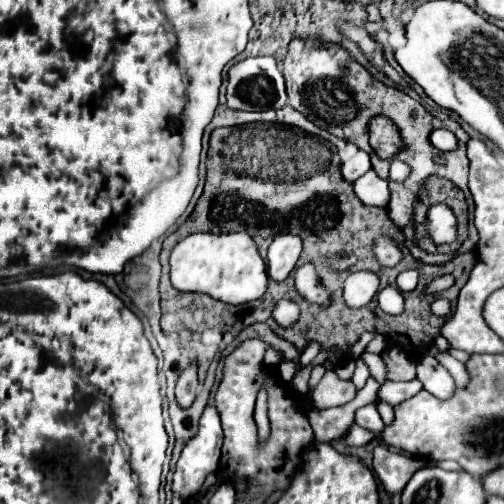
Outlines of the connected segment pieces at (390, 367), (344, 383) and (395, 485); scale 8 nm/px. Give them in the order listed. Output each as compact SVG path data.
M393 346L385 350L385 364L389 380L413 380L415 378L415 360L409 358L405 350Z
M335 372L325 374L321 382L315 388L315 404L317 408L331 408L341 406L349 400L353 400L357 394L357 388L351 380L341 380Z
M377 448L373 468L375 468L379 480L383 482L383 488L387 490L387 494L395 496L395 494L403 492L405 484L413 476L413 472L417 472L425 464L427 462L421 458L413 458L413 456L407 456L401 452L393 454L393 452L387 452L387 448Z

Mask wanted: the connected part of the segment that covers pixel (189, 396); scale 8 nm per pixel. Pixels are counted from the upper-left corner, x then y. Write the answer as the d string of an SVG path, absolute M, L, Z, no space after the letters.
M191 364L179 374L179 380L175 386L175 398L179 408L189 408L193 404L195 388L197 388L197 366Z

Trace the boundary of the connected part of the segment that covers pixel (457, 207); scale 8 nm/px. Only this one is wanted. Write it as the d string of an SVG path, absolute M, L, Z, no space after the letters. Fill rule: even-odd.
M427 178L419 192L419 198L415 202L415 240L417 240L417 244L425 252L431 252L431 254L435 254L435 252L455 254L465 238L467 238L467 204L465 204L463 192L447 178ZM437 202L447 204L459 220L459 236L453 244L437 246L431 242L431 238L427 234L427 228L425 228L427 210L429 210L429 206L433 206Z

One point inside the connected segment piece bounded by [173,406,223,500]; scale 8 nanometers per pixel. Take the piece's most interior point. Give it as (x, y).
(200, 457)

